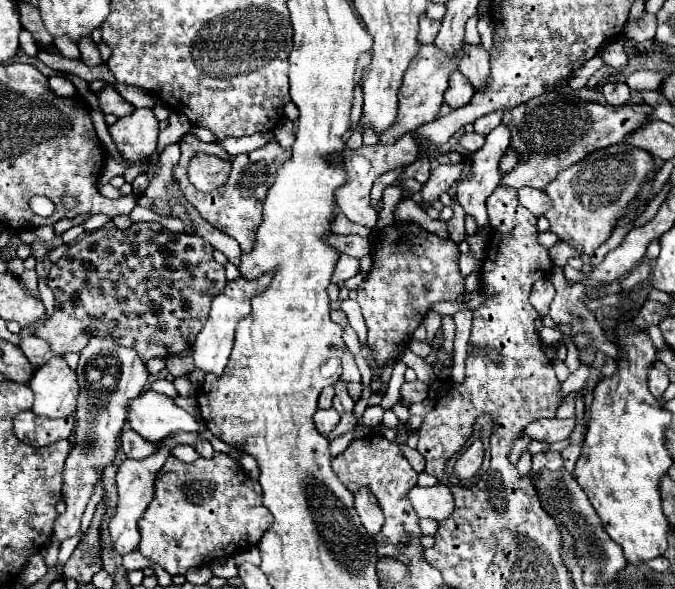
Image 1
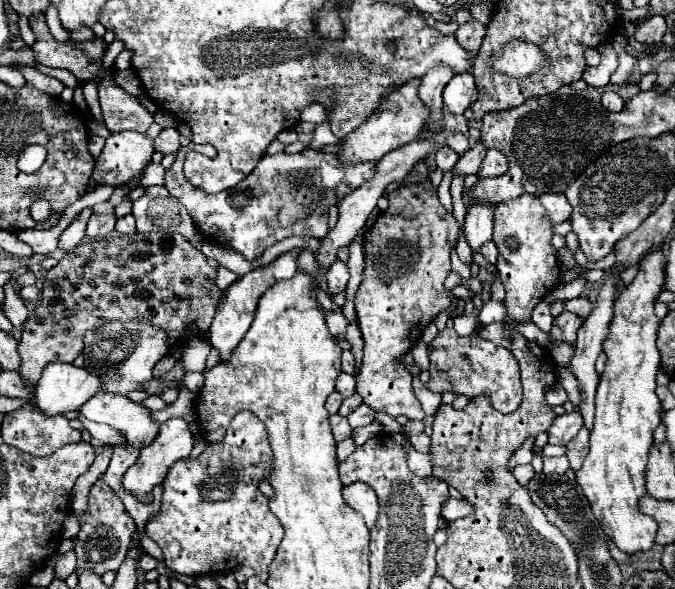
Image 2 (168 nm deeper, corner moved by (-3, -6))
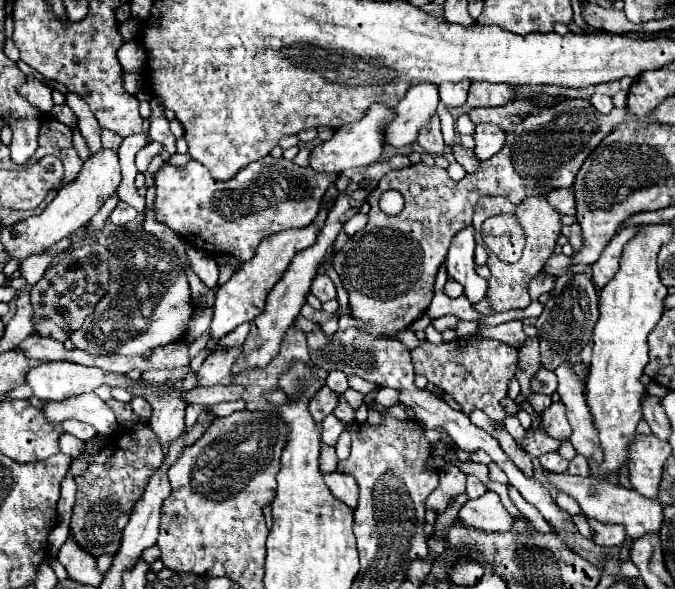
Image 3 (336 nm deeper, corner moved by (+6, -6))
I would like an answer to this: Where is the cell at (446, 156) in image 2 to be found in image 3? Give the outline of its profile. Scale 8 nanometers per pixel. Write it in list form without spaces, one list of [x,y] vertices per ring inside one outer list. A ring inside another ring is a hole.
[[[434,116],[434,122],[430,122],[430,130],[424,130],[422,136],[418,136],[418,144],[432,156],[440,156],[444,152],[444,140],[440,134],[440,122],[438,116]]]

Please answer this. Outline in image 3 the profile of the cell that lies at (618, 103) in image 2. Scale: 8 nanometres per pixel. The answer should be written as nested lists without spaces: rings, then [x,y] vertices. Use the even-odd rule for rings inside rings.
[[[594,94],[592,98],[590,98],[590,102],[594,104],[594,108],[598,110],[598,112],[602,112],[602,114],[608,114],[614,106],[612,106],[612,98],[610,96],[606,96],[606,94]]]

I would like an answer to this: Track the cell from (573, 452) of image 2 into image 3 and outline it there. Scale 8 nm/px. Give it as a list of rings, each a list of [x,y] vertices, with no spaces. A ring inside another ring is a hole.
[[[576,454],[572,460],[570,460],[570,466],[568,466],[568,472],[572,476],[588,476],[588,462],[582,454]]]

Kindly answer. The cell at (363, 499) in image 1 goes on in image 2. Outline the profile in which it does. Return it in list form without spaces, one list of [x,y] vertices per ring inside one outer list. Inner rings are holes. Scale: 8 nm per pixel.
[[[353,482],[351,486],[345,486],[343,488],[343,500],[347,500],[347,504],[353,510],[357,510],[357,512],[363,514],[367,528],[373,528],[375,526],[379,504],[377,504],[375,492],[367,484]]]

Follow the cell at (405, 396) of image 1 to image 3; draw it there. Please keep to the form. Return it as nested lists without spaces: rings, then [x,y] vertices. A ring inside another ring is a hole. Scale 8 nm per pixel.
[[[480,334],[440,344],[424,340],[422,346],[412,350],[412,362],[416,374],[426,376],[428,382],[448,392],[462,406],[464,414],[470,414],[478,408],[486,412],[490,420],[504,420],[506,410],[502,406],[502,398],[508,394],[508,382],[518,368],[516,348],[498,340],[482,338]]]

